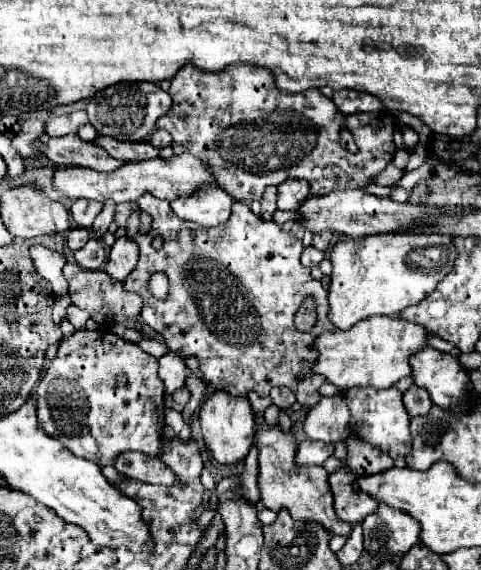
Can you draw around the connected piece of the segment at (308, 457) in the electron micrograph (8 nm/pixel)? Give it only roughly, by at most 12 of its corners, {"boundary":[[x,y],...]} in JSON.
{"boundary":[[302,440],[296,462],[322,464],[334,454],[334,444]]}

